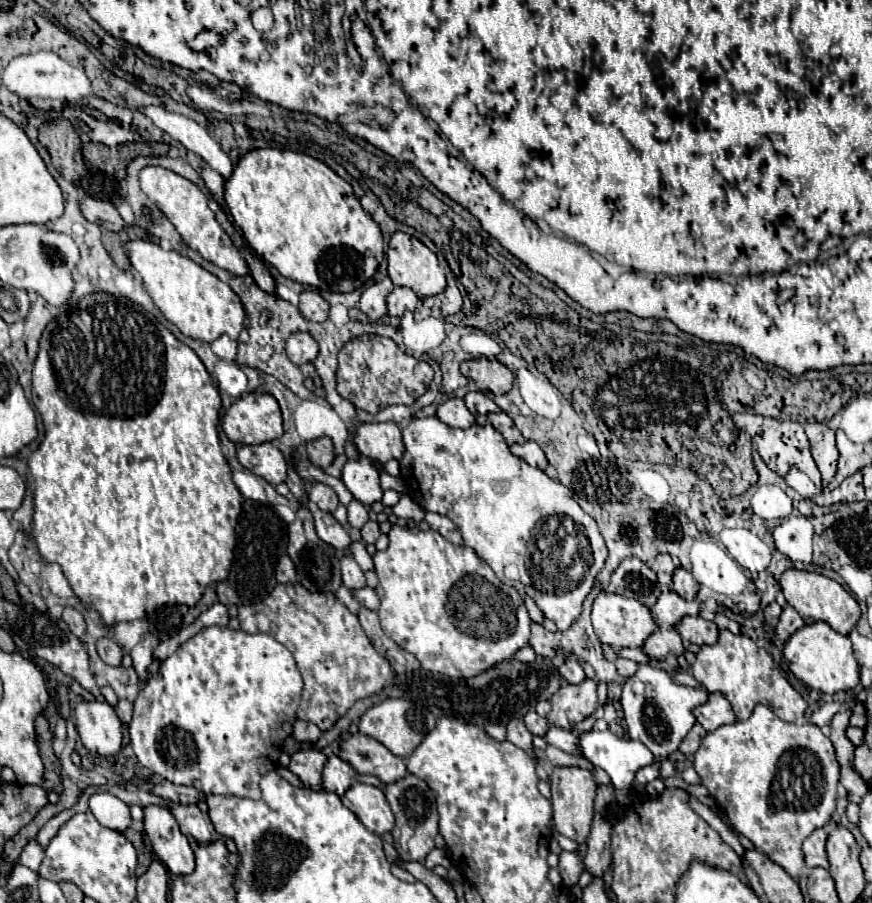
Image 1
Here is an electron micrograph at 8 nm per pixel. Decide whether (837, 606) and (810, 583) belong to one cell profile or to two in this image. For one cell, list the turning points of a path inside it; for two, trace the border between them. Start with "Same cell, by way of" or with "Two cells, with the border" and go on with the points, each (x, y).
Same cell, by way of (821, 588)

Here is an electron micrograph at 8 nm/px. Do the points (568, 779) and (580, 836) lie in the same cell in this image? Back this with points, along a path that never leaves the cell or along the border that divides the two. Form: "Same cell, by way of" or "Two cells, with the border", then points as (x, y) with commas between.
Same cell, by way of (582, 811)

